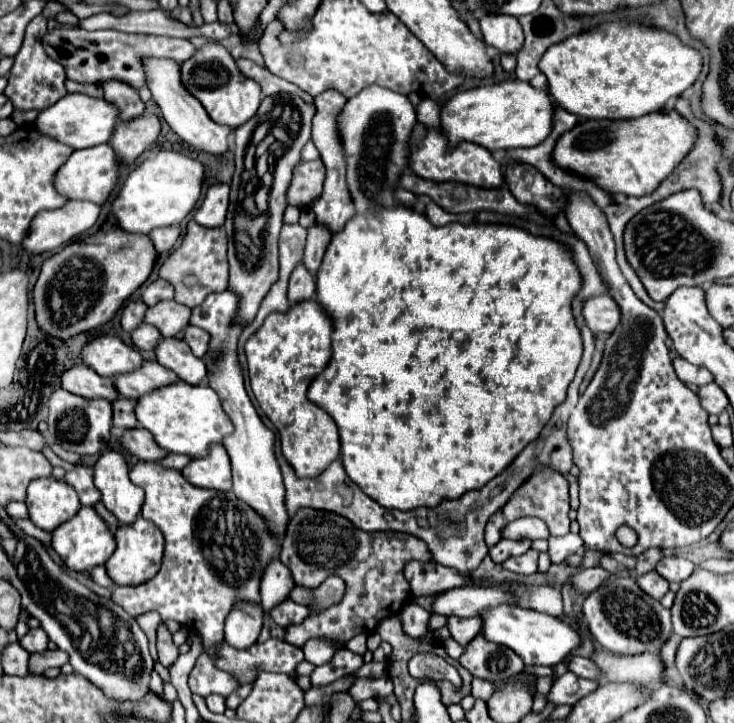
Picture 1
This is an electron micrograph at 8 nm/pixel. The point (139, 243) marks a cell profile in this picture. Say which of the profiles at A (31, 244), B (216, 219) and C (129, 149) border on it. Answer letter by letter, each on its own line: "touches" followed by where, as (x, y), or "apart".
A: touches (65, 246)
B: apart
C: apart

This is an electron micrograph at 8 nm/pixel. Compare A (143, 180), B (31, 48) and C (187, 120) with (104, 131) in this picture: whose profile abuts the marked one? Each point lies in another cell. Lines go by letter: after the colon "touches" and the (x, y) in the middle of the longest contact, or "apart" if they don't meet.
A: apart
B: touches (54, 103)
C: apart

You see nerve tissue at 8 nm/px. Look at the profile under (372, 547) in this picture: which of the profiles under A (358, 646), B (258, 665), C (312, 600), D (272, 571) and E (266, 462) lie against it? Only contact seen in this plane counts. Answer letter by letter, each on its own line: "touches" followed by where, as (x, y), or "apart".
A: touches (354, 635)
B: touches (291, 644)
C: touches (321, 584)
D: touches (288, 568)
E: touches (286, 527)

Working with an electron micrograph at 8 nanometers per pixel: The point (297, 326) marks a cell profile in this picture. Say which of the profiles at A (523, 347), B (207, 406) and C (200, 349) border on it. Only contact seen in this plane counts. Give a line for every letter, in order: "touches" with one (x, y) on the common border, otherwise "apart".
A: touches (321, 371)
B: apart
C: apart

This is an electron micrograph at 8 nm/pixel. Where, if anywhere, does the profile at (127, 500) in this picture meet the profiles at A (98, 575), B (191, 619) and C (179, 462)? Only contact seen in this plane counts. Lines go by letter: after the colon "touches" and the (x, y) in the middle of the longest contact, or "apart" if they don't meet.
A: apart
B: touches (138, 486)
C: apart

